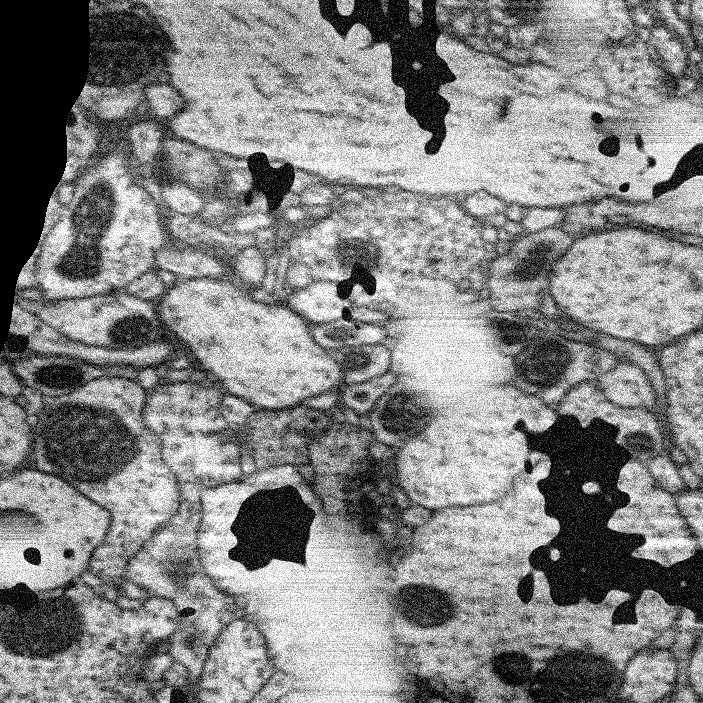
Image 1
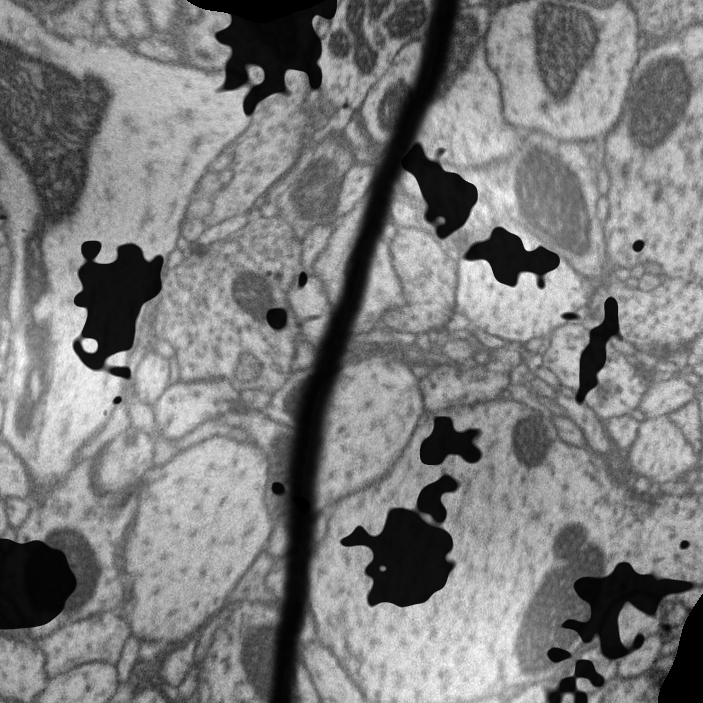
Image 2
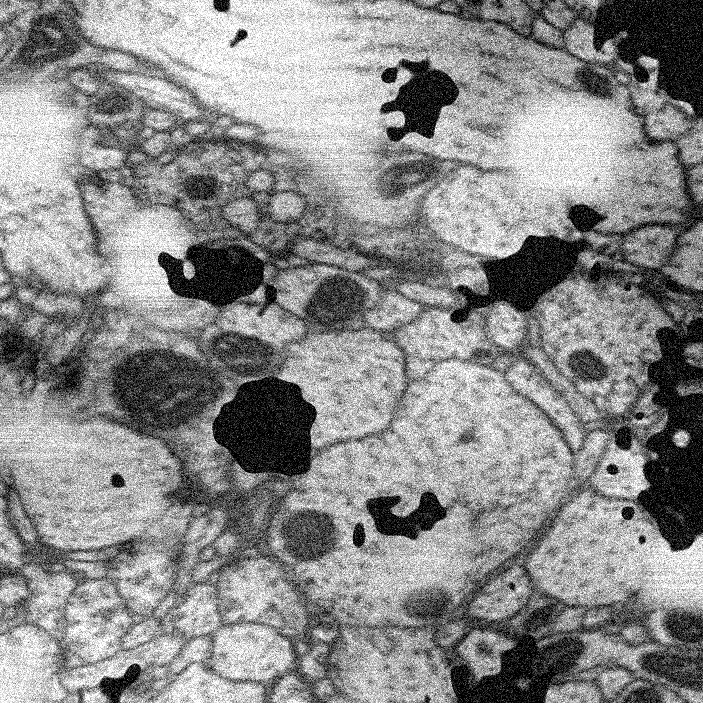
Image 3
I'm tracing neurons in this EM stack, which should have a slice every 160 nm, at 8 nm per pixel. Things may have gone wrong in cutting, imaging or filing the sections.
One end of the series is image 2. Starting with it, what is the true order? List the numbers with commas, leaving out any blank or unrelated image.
2, 1, 3

